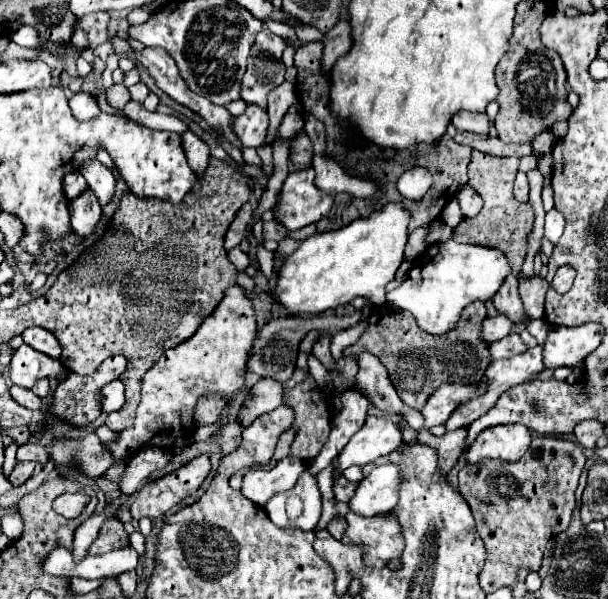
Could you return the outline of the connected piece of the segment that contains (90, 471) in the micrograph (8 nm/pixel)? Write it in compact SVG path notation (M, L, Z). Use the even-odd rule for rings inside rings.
M92 432L80 440L58 440L52 446L54 460L58 464L72 464L78 462L82 473L99 478L114 464L112 452L98 440Z

